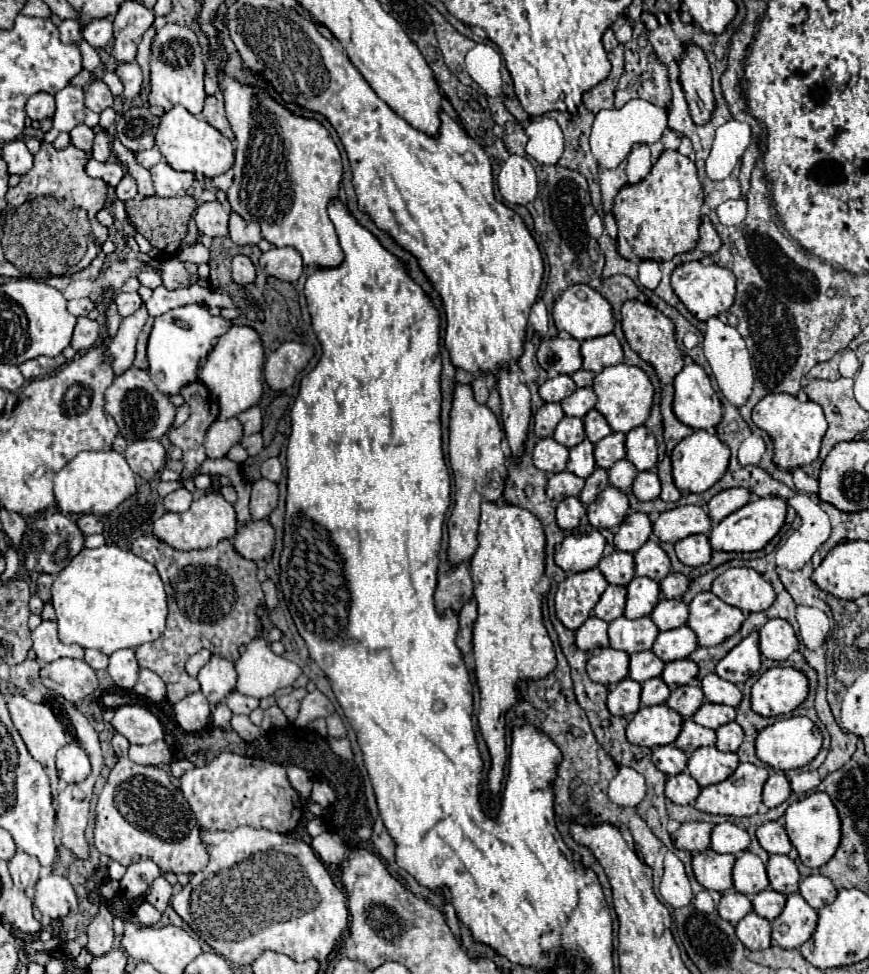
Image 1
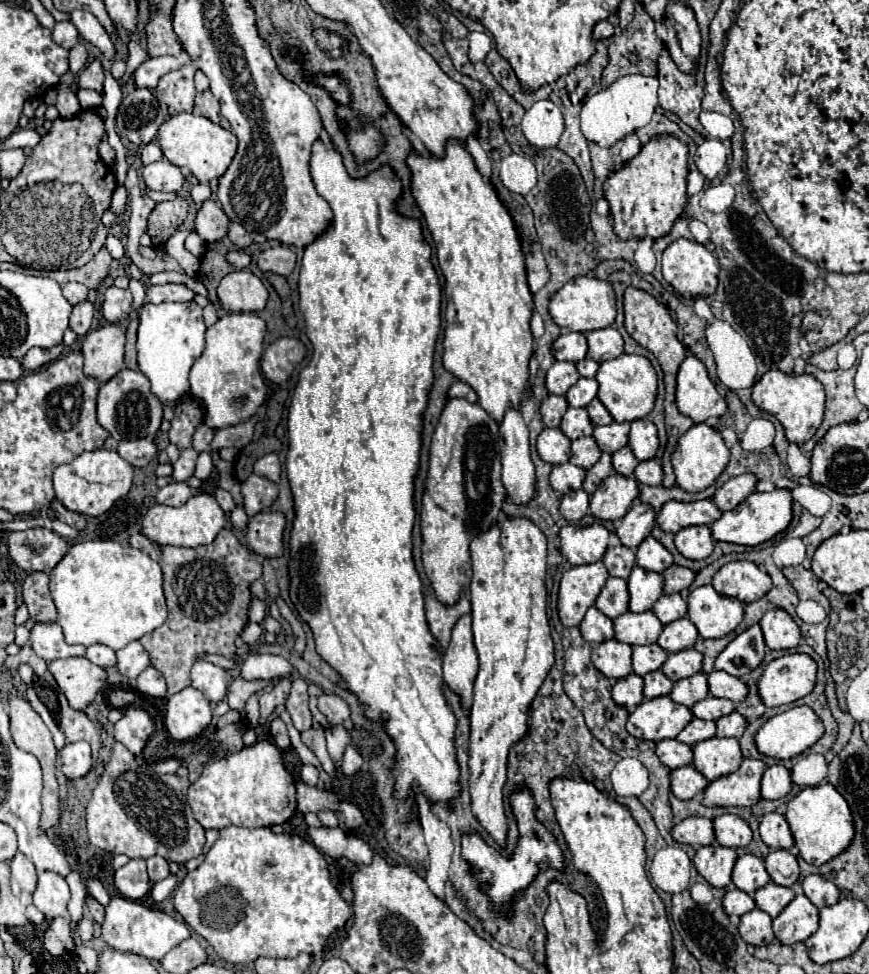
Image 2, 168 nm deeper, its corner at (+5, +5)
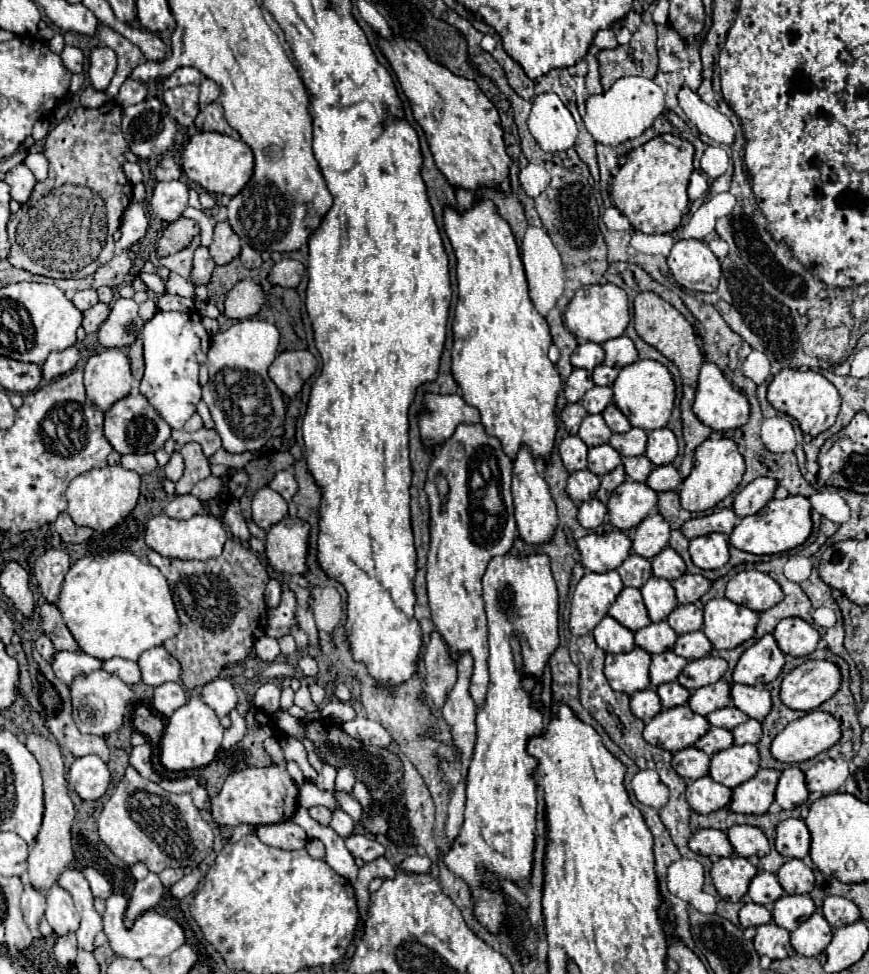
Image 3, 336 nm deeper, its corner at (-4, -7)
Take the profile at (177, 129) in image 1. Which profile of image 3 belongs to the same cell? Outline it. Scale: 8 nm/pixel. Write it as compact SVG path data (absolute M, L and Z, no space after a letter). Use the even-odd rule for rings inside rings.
M198 132L182 150L182 170L188 180L200 184L210 194L236 196L250 180L254 168L252 150L242 142L218 132Z

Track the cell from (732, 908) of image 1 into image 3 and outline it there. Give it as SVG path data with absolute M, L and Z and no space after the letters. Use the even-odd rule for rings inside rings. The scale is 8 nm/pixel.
M748 902L748 904L744 904L742 910L740 910L740 924L742 924L742 928L768 924L770 920L772 920L772 914L770 914L764 906L760 906L760 904Z

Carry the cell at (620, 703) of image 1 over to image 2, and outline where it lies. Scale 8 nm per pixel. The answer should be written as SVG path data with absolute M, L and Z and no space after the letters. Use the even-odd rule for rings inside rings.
M629 674L615 682L613 700L627 710L633 710L643 702L643 678L637 674Z

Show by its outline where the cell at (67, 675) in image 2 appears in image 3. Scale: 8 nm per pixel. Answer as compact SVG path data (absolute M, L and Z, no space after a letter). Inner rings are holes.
M104 670L78 674L70 684L70 694L72 694L72 706L74 706L74 722L78 730L84 734L96 734L96 736L106 736L114 732L122 724L126 708L132 702L130 686L124 684L118 676L108 674Z

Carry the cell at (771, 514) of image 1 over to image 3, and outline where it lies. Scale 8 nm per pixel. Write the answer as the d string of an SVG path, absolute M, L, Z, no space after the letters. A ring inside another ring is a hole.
M788 496L784 500L774 498L766 504L766 510L762 508L760 512L740 520L740 524L730 534L730 546L750 554L780 554L800 546L810 536L810 530L812 530L812 520L810 520L808 498L804 496Z

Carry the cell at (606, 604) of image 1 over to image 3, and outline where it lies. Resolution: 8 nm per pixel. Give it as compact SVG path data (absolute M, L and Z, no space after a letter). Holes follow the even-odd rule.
M624 588L618 594L616 602L610 606L608 614L632 632L650 624L650 618L648 618L648 612L638 588Z

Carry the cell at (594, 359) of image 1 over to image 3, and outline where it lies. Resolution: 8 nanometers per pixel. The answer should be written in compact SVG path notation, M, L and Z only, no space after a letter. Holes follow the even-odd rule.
M620 336L620 338L612 338L608 342L602 344L606 358L604 364L606 366L614 366L614 368L624 368L632 362L638 360L638 352L634 348L634 342L628 336Z

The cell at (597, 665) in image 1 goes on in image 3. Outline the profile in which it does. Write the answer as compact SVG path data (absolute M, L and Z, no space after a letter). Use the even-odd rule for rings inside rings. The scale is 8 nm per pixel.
M634 648L626 654L606 654L604 674L616 692L634 694L650 686L648 666L650 654L642 648Z

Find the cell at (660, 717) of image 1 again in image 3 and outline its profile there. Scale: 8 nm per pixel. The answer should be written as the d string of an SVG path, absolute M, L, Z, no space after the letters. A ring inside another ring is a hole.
M676 706L658 712L658 716L646 724L642 736L652 746L676 752L692 746L708 728L710 724L704 716L692 712L688 706Z

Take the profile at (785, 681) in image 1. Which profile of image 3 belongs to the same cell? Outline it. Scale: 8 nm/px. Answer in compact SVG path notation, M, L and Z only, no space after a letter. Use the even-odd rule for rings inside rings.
M806 660L788 672L780 686L780 700L790 710L814 710L836 694L840 670L824 660Z

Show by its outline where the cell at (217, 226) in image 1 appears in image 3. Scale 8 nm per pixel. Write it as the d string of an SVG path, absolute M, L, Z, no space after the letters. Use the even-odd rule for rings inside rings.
M220 220L214 226L214 240L210 244L210 254L214 258L216 264L228 264L232 258L236 258L240 254L240 240L234 234L234 230L230 228L230 224L226 220Z

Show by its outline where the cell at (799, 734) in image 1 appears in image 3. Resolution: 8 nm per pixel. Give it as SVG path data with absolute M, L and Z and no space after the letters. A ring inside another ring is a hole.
M812 710L790 722L772 742L772 756L778 762L800 764L832 748L840 738L840 724L828 712Z

